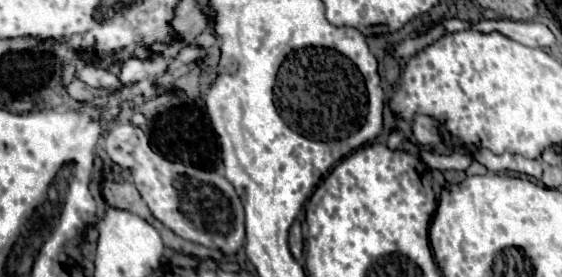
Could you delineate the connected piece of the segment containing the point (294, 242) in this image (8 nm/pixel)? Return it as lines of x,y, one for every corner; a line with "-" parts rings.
294,221
292,229
290,229
290,249
292,249
292,255
294,255
296,259
302,257
304,235
302,235
302,223
300,223
300,221

